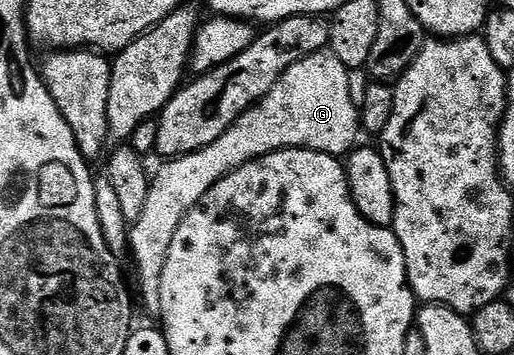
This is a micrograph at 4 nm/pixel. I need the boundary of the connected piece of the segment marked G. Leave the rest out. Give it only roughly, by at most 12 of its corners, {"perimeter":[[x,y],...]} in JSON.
{"perimeter":[[330,49],[288,68],[215,143],[164,162],[130,226],[143,303],[161,312],[175,231],[220,178],[281,149],[358,144]]}

